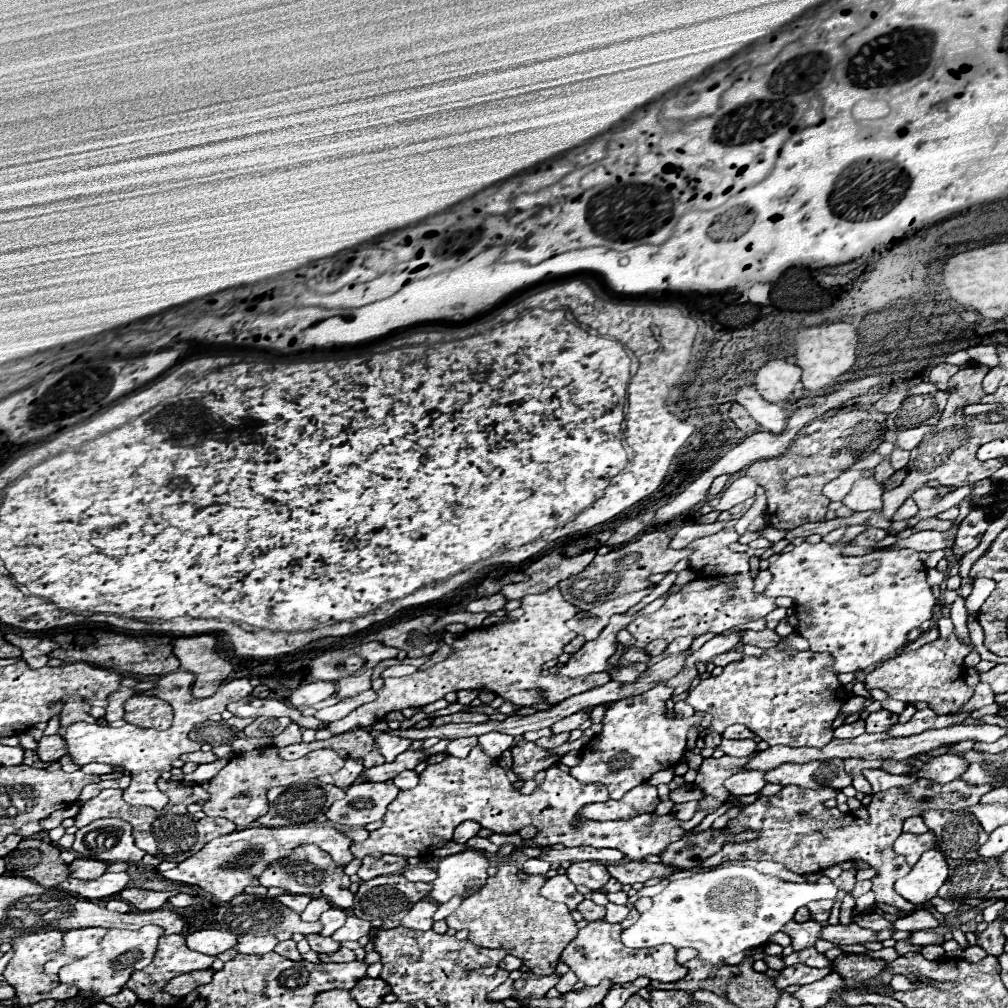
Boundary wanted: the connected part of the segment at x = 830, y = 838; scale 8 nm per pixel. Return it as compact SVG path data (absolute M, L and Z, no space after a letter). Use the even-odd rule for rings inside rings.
M918 778L914 784L906 788L890 788L886 792L878 792L872 796L872 802L868 804L868 820L860 820L852 814L842 814L838 808L814 808L818 804L824 804L830 798L836 798L834 788L818 788L818 790L806 790L798 786L784 786L778 794L774 796L762 796L754 804L748 804L742 808L742 812L732 818L726 826L724 832L728 836L736 836L744 830L754 830L758 838L748 840L748 842L730 842L722 846L720 852L712 854L706 858L700 866L702 868L712 868L718 866L726 860L772 860L784 864L788 870L796 874L814 874L820 870L826 870L834 864L840 862L870 862L870 866L876 872L872 878L872 890L876 894L878 902L884 902L888 906L894 906L900 910L900 918L908 916L914 912L914 904L904 900L900 894L894 890L894 882L910 872L910 866L902 856L898 856L892 850L894 840L900 836L902 824L908 816L922 816L928 810L964 810L968 806L974 806L980 802L980 796L990 792L990 784L980 784L972 786L964 780L952 780L948 784L936 784L926 778ZM800 814L806 816L800 816ZM800 816L800 818L798 818ZM788 840L788 842L786 842Z

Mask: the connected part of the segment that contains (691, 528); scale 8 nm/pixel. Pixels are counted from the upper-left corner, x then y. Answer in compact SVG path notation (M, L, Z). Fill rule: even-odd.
M716 521L714 524L698 524L698 522L686 522L670 540L670 548L684 548L696 538L712 536L724 528L724 522Z

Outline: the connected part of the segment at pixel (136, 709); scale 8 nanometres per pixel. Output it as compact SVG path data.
M132 696L124 702L124 720L140 728L164 730L172 722L172 706L160 698Z

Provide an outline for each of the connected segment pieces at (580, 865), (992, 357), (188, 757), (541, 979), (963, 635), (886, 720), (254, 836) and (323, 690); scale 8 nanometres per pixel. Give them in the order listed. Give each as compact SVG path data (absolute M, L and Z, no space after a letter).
M574 862L566 870L566 874L576 886L582 884L590 890L598 890L610 880L610 874L608 874L606 866L600 864L600 862Z
M972 346L972 348L968 348L968 354L970 354L970 358L974 360L974 362L978 362L978 364L984 364L984 366L988 366L988 368L994 368L994 366L998 366L1000 364L1000 358L998 358L998 354L996 354L996 346Z
M198 750L198 752L192 752L192 754L182 754L180 756L180 760L182 762L194 762L194 764L204 764L204 762L214 762L218 756L214 754L214 752L202 752L202 750Z
M550 974L550 976L530 976L528 980L516 980L514 988L518 990L516 1000L522 1004L524 1000L530 998L542 998L550 988L554 988L558 984L560 976L558 974Z
M958 596L958 598L954 600L954 604L952 604L952 608L950 608L950 618L952 618L952 622L954 622L954 634L958 634L960 640L966 642L972 652L976 652L976 646L972 644L970 634L968 634L968 626L966 626L966 622L968 622L968 618L972 618L972 614L966 610L962 596Z
M878 710L878 712L868 714L868 718L866 718L866 732L884 732L888 726L892 726L896 722L898 722L896 714L892 714L888 710Z
M252 826L244 830L236 830L228 836L220 836L212 842L208 842L198 854L186 858L176 868L162 872L166 880L182 882L200 886L220 902L228 902L234 896L242 894L246 886L258 886L258 876L274 862L282 860L284 856L290 856L294 848L302 844L314 844L320 850L328 852L332 860L338 866L346 866L354 856L350 852L352 840L336 830L336 828L308 828L308 826L284 826L284 828L264 828L264 826Z
M312 682L312 684L304 684L304 686L298 686L288 702L294 706L294 708L306 708L306 706L314 706L326 698L330 698L334 694L334 682Z

